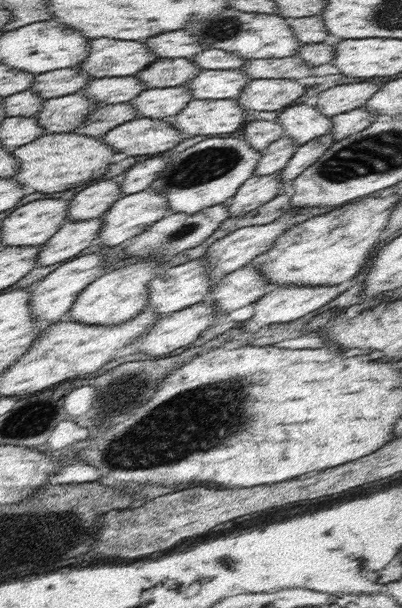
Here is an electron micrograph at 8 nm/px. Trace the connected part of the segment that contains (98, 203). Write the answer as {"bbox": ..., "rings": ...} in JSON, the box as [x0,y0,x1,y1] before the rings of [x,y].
{"bbox":[66,178,124,222],"rings":[[[117,178],[105,179],[78,192],[69,201],[66,212],[67,222],[100,219],[107,210],[124,194]]]}

